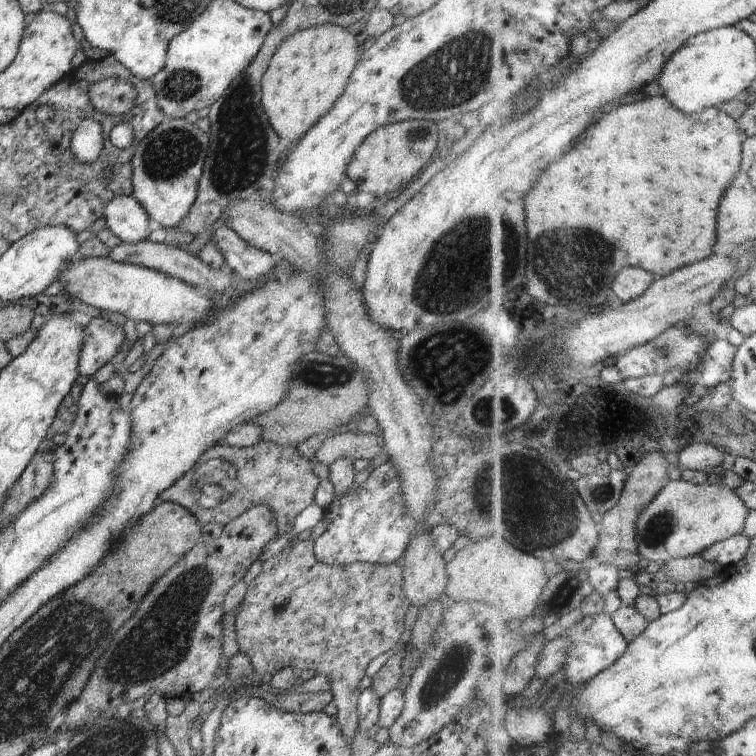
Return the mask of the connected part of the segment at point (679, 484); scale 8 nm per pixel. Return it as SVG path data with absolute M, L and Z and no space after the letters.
M671 480L658 498L648 506L638 520L638 544L645 558L664 564L672 558L700 555L711 546L740 535L746 530L750 507L737 489L725 484L692 484L686 480Z

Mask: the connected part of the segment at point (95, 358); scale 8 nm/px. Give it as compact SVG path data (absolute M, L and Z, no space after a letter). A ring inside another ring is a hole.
M102 317L93 318L85 328L78 372L92 377L118 354L126 339L122 326Z

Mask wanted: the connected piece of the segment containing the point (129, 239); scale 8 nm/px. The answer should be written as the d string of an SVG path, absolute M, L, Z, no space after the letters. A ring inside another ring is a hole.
M132 195L114 196L104 206L102 218L106 221L106 231L126 244L145 241L154 227L149 214Z

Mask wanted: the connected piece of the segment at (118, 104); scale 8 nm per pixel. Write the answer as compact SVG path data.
M116 76L96 80L92 86L87 87L87 93L94 110L114 116L130 112L138 96L132 84Z

